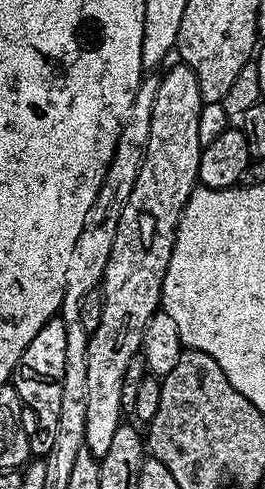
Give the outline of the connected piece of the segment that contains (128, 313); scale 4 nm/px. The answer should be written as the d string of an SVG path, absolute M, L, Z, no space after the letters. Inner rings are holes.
M175 64L167 75L164 73L160 77L141 172L121 212L117 236L113 236L113 252L109 252L109 264L105 264L105 276L101 283L105 309L101 312L101 324L97 324L87 339L89 369L85 376L87 407L83 445L98 459L109 452L113 435L124 421L122 381L125 380L129 360L143 349L149 320L161 309L165 268L169 268L175 230L179 227L181 212L199 181L201 147L197 140L197 116L201 116L203 103L201 88L197 88L197 76L193 76L189 67Z

